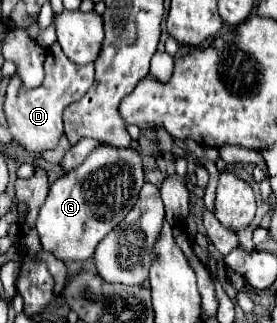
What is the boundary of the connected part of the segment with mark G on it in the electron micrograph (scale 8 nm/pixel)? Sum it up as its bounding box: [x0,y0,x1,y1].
[37,142,143,262]

